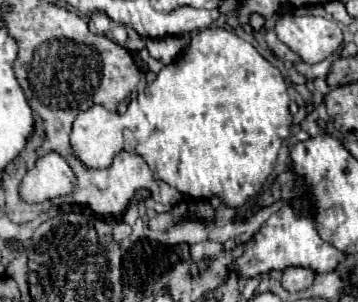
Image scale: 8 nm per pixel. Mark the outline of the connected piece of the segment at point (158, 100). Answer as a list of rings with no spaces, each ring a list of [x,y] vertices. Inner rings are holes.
[[[206,28],[206,30],[200,30],[196,36],[192,36],[190,44],[188,44],[188,50],[184,50],[184,54],[176,60],[176,64],[168,64],[164,66],[160,72],[158,72],[158,78],[144,88],[144,92],[136,94],[136,98],[130,100],[128,104],[128,110],[124,116],[116,114],[116,112],[110,112],[102,106],[92,106],[88,108],[86,112],[80,112],[76,116],[76,122],[74,122],[74,128],[72,128],[72,136],[70,136],[70,144],[74,148],[74,154],[90,168],[106,168],[110,166],[110,162],[114,160],[116,152],[120,148],[128,150],[128,152],[134,152],[138,156],[142,156],[146,160],[146,164],[154,172],[154,176],[158,180],[164,180],[168,182],[172,188],[176,188],[180,194],[192,198],[192,200],[208,200],[212,196],[218,196],[226,206],[230,208],[242,208],[246,204],[246,200],[252,200],[262,184],[266,182],[266,178],[272,174],[272,168],[274,168],[274,162],[278,158],[278,150],[282,146],[282,142],[290,136],[290,128],[292,128],[292,114],[288,110],[288,104],[290,104],[290,96],[288,96],[288,90],[286,90],[286,80],[282,78],[280,70],[270,64],[250,42],[238,38],[234,32],[226,30],[226,28]]]

